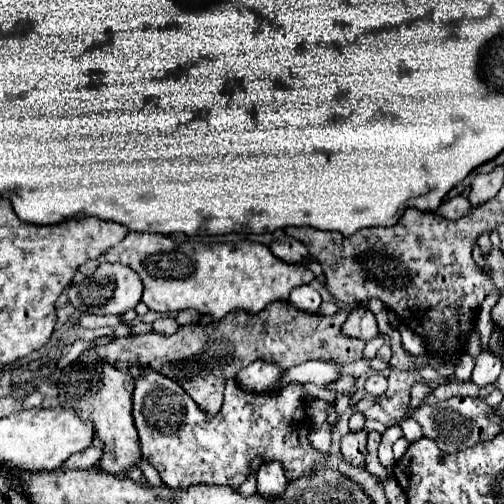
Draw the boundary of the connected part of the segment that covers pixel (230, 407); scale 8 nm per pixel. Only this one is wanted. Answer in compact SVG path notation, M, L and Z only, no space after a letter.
M143 370L141 376L135 380L133 418L135 418L135 428L139 432L139 446L143 458L159 472L163 482L173 490L189 488L195 484L229 486L233 490L239 490L239 486L251 476L251 460L257 456L263 462L271 462L271 460L281 462L289 482L315 472L315 468L327 460L327 454L315 450L313 444L309 442L311 418L307 416L303 386L297 382L291 382L279 388L277 392L255 394L239 388L235 380L227 380L223 406L215 416L209 416L205 410L201 410L195 404L195 400L177 382L169 380L167 376L161 376L159 372Z

